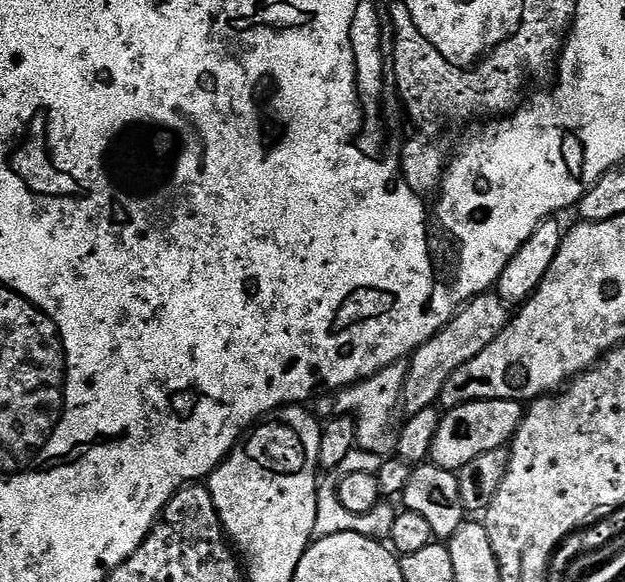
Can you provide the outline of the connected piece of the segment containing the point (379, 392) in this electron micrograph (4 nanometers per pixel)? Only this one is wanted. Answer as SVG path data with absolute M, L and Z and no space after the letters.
M401 358L395 364L381 369L375 376L366 377L365 380L346 386L338 392L335 412L338 416L346 416L349 412L355 416L358 448L371 454L379 454L383 459L396 452L399 431L391 427L391 417L393 411L400 406L402 387L405 385L408 370L409 361Z

